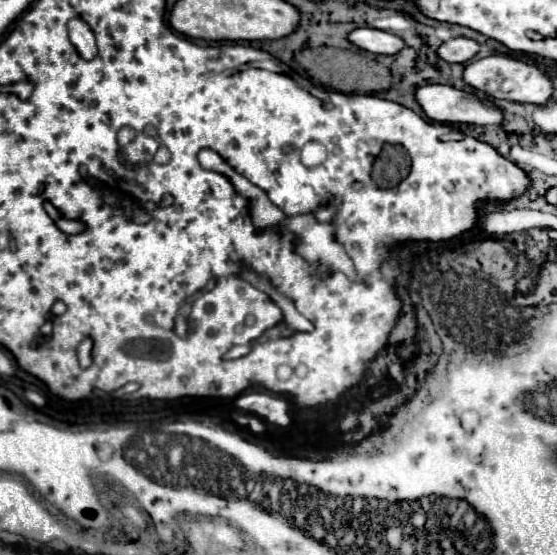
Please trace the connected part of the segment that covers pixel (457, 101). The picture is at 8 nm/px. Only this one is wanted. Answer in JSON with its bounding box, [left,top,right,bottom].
[415,85,503,127]

